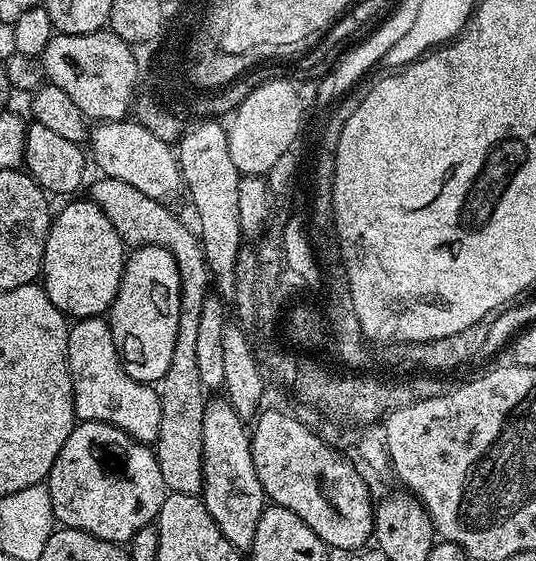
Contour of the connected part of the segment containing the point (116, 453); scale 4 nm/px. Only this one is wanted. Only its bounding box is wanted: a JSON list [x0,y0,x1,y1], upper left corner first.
[45,422,168,543]

